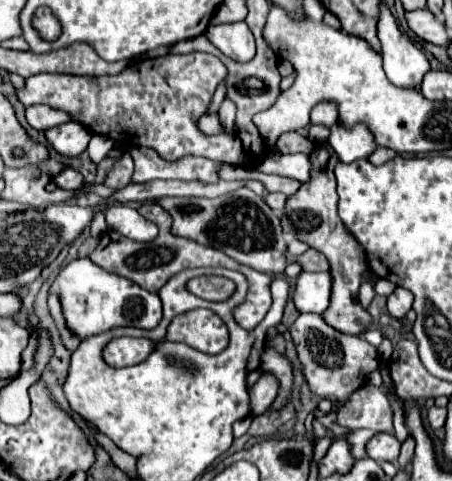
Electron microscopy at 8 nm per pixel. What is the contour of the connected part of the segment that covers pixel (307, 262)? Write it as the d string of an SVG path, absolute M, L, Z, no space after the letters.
M309 249L307 253L303 253L295 259L301 263L303 271L329 271L329 261L323 257L323 253L319 253L315 249Z

